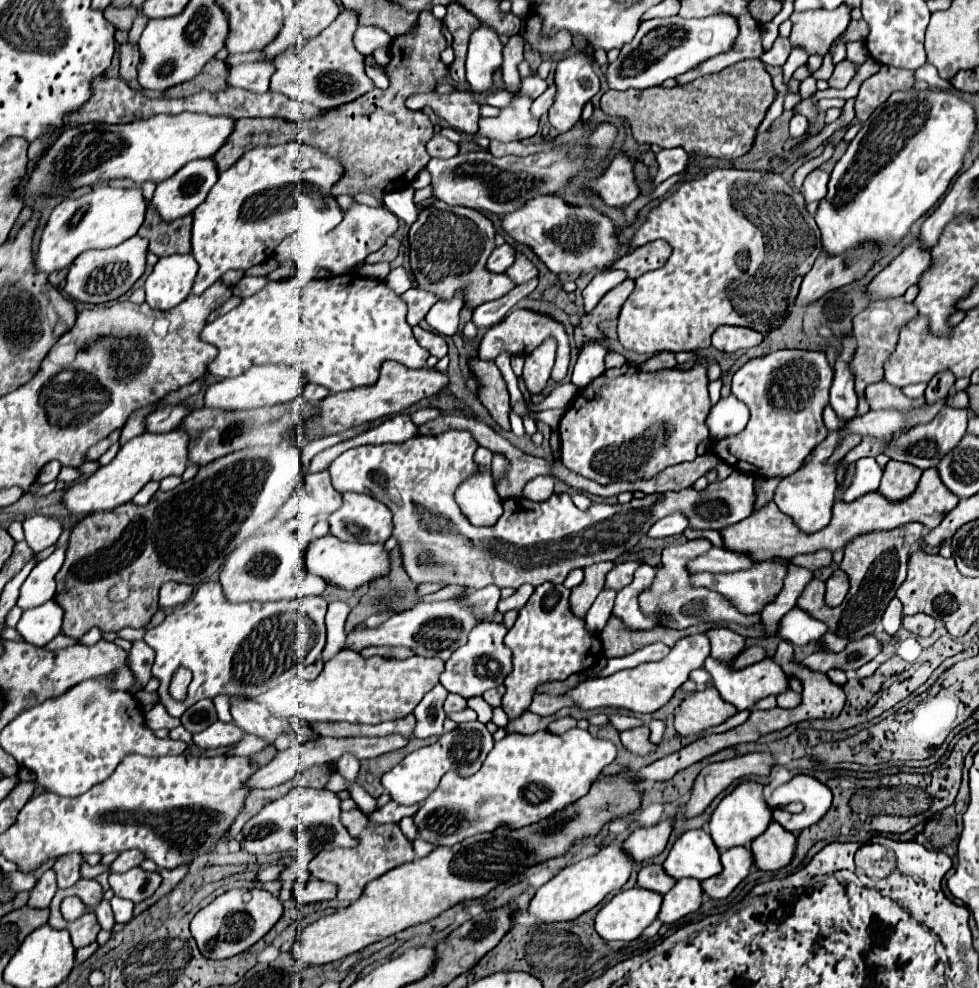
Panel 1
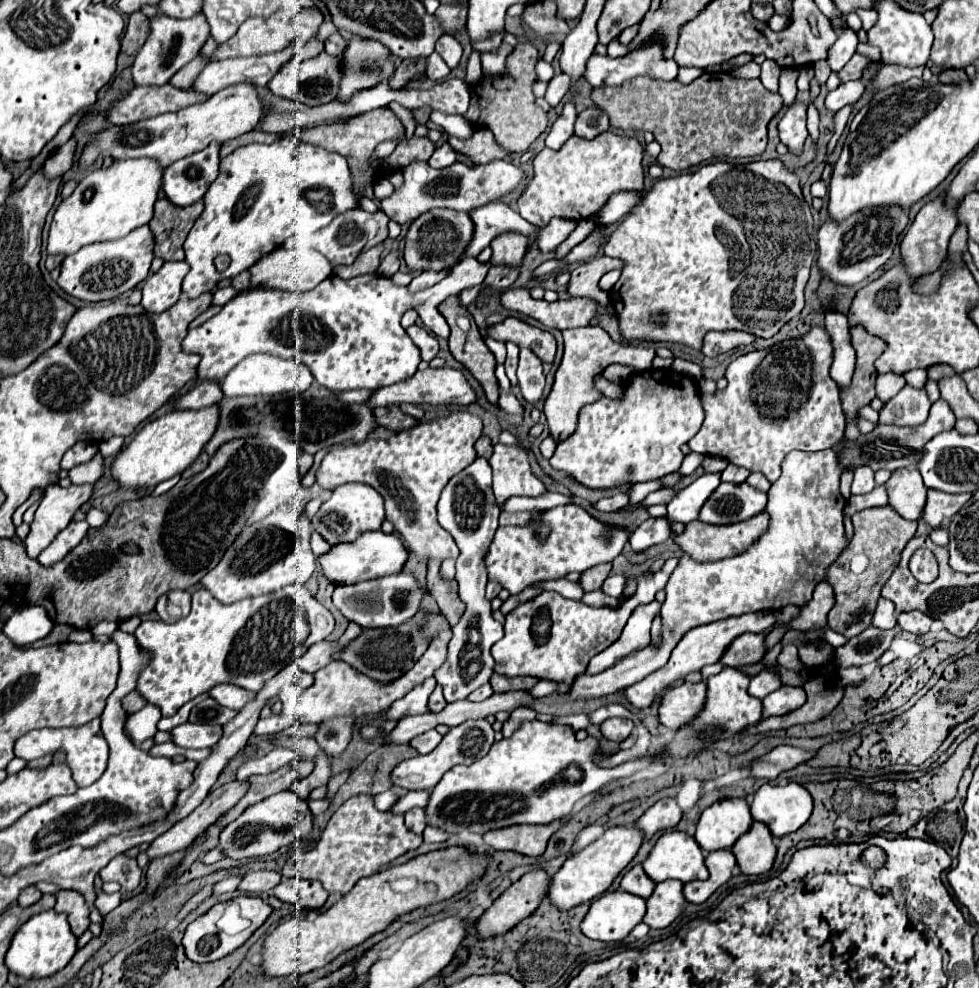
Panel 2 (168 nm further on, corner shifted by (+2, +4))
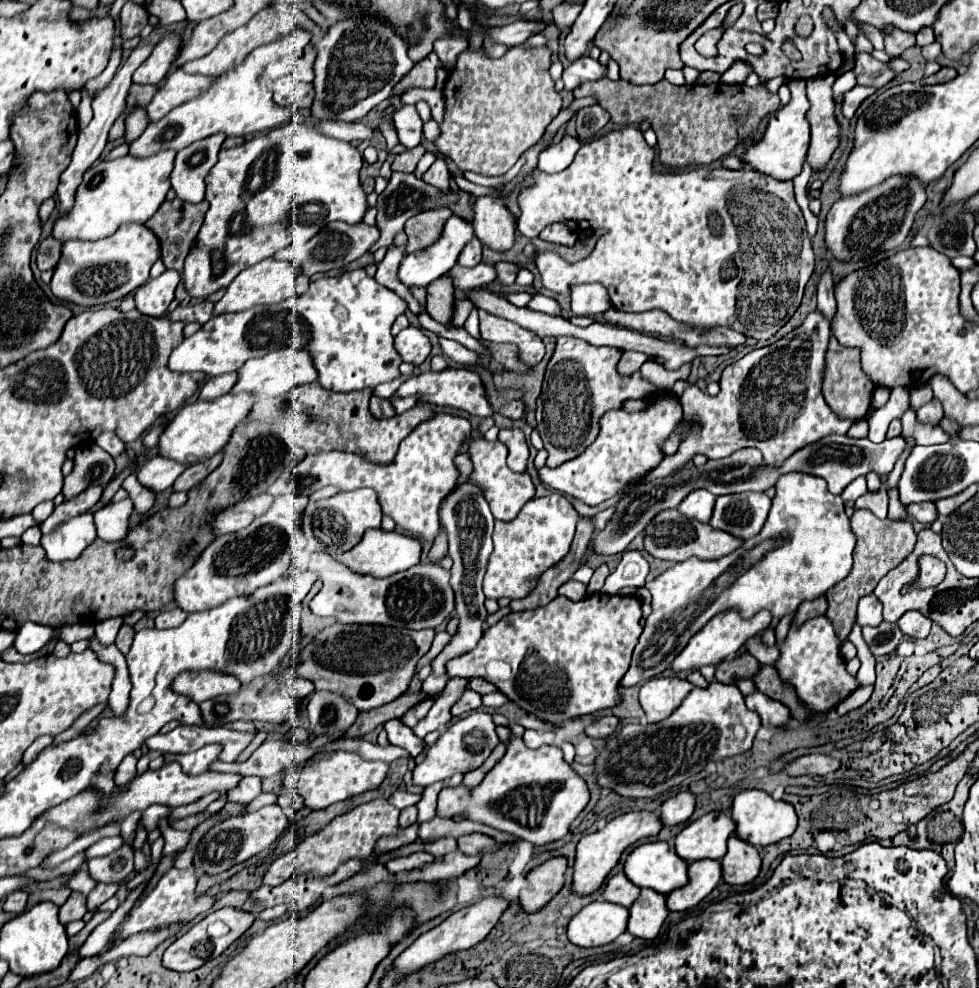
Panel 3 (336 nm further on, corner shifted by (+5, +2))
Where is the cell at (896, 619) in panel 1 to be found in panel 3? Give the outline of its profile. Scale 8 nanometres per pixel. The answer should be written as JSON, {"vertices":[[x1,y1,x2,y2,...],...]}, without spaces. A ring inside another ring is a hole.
{"vertices":[[871,593,871,595,865,595,859,599,859,607,857,607,857,625,865,627,865,625,879,625,883,621,881,617,881,603,879,599]]}

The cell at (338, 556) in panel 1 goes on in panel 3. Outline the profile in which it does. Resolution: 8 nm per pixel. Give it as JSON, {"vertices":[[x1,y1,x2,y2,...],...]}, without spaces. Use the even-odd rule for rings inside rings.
{"vertices":[[375,529,375,531,367,531,367,535,363,535,359,545,355,545,351,551,339,555,337,559,339,559,339,563,347,565,349,569,353,569,357,573,367,573,367,575,373,575,373,577,389,577,393,573,399,573,403,569,417,565,419,559,421,559,421,551,423,551,421,541,413,539,407,533]]}

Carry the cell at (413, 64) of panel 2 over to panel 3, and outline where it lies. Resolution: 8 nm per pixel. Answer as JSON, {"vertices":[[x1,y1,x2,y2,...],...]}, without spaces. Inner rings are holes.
{"vertices":[[429,53,423,61,419,61,407,77,395,87,395,91,403,93,411,87,433,87,437,79,437,69,439,69,439,59,435,53]]}

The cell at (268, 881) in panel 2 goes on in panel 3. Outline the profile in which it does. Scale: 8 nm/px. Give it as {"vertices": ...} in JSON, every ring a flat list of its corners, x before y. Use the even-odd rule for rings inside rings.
{"vertices":[[171,867,159,881,157,885,127,913,127,917,123,919,123,923,117,927,117,931,113,933,113,937,109,939,107,949,115,947,119,941,127,939,129,935,135,935,135,933,143,933,143,931,155,931,155,929,163,929,163,927,169,927,173,923,189,923,193,921,199,913,211,909,211,905,215,903,215,897,209,897,209,895,197,895,195,893,195,885,197,885,198,877,193,868,190,869,175,869]]}

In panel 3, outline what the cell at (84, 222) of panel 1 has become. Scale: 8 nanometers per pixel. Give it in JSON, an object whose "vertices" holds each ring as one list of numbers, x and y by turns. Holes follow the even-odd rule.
{"vertices":[[161,151,159,155,133,157,125,155,119,159,99,159,93,163,77,189,75,207,61,217,53,227,53,237,59,241,67,239,89,239,97,241,113,235,121,223,145,223,165,201,171,189,175,151]]}

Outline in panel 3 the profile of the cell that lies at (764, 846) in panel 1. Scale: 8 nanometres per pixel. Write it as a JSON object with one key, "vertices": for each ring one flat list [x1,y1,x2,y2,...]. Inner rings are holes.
{"vertices":[[735,835,727,841,727,853,721,859,723,881,729,885,745,885,751,883,761,869,761,855,749,843,735,839]]}

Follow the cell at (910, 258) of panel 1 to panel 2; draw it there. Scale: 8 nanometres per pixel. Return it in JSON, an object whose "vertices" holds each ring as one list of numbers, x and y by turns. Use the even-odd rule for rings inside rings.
{"vertices":[[938,197,936,201,926,203,920,209,920,213,916,215,914,223,910,225,910,229,906,231,906,235,900,243,900,257,906,267,906,273,910,277,922,277,926,273,936,271,948,253,948,241,950,241,950,235,954,233,954,229,956,229,954,209,944,205,944,197]]}

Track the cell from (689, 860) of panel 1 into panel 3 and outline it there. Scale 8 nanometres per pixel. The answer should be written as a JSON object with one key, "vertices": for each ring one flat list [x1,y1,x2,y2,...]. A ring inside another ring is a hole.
{"vertices":[[665,841,635,847,623,867,623,873,639,889,653,889,661,895,683,887,687,879,687,863,677,857,675,849]]}

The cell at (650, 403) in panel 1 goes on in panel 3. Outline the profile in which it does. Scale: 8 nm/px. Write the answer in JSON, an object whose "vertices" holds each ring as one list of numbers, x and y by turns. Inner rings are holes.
{"vertices":[[657,397,649,409,637,413,627,413,621,409,609,411,601,417,599,437,585,449,585,453,555,469,549,467,539,469,539,479,553,491,575,497,591,507,599,505,617,495,617,491,623,489,627,481,657,467,663,461,661,445,669,437,669,433,677,427,681,417,683,417,681,403,671,397]]}

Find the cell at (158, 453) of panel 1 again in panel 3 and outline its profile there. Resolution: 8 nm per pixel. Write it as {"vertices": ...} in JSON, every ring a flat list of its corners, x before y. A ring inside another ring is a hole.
{"vertices":[[223,395,215,401,195,401,191,405,185,405,179,409,175,419,167,425,159,439,159,455,175,459,183,465,193,465,199,461,209,459,217,451,221,451,227,441,231,439,233,429,245,421,251,407,255,403,253,395]]}

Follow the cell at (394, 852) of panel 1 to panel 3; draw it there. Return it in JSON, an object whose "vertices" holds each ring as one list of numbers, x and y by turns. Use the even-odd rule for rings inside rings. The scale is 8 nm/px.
{"vertices":[[375,799,369,803,363,803,359,807,355,807,353,811,337,817,335,821,331,821,323,831,303,839,293,851,281,855,279,859,275,859,267,873,263,875,263,883,265,885,279,885,283,881,287,881,291,875,295,873,309,873,309,875,331,875,335,873,335,869,353,859,371,859,371,865,375,865,377,859,373,859,373,847,375,841,383,835,393,835,399,829,399,809,393,807,387,799]]}

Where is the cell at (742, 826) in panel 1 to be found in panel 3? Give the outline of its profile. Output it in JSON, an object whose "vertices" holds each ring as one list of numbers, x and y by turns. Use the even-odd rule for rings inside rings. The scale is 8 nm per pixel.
{"vertices":[[707,813,691,821,677,837,675,851,687,863,699,859,721,859,727,851,727,839,735,831,731,817,723,813]]}

